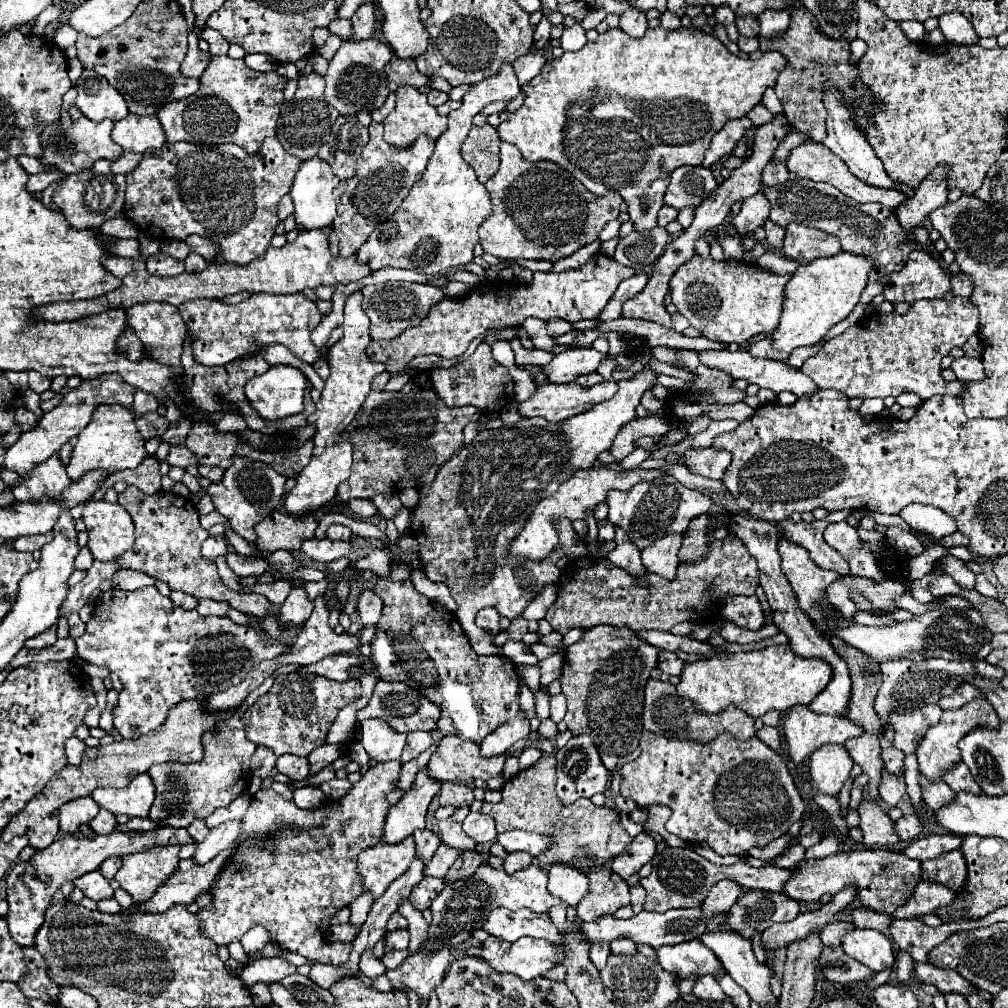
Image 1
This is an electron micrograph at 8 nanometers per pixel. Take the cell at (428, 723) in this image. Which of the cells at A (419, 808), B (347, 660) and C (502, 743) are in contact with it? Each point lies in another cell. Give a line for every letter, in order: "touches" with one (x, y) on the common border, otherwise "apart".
A: apart
B: apart
C: apart

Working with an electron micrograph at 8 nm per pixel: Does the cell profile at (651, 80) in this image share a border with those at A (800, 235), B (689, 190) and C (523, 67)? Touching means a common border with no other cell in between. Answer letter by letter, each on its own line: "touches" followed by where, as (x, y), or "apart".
A: apart
B: touches (670, 178)
C: touches (534, 76)

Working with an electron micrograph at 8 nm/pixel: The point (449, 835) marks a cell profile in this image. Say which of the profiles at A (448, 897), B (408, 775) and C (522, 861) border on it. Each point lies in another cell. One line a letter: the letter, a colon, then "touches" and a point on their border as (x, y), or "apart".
A: apart
B: apart
C: apart

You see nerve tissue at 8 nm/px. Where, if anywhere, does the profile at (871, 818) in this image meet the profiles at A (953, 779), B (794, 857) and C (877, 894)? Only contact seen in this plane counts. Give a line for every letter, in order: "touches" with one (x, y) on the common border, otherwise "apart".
A: apart
B: apart
C: touches (881, 848)

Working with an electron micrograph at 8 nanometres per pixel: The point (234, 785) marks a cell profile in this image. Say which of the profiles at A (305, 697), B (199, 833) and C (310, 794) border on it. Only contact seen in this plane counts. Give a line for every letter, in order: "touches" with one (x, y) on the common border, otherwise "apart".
A: touches (248, 708)
B: touches (194, 820)
C: apart

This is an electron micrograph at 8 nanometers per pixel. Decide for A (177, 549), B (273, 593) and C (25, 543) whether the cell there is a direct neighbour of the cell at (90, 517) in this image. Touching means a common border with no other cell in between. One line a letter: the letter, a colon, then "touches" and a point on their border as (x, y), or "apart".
A: touches (134, 528)
B: apart
C: apart

